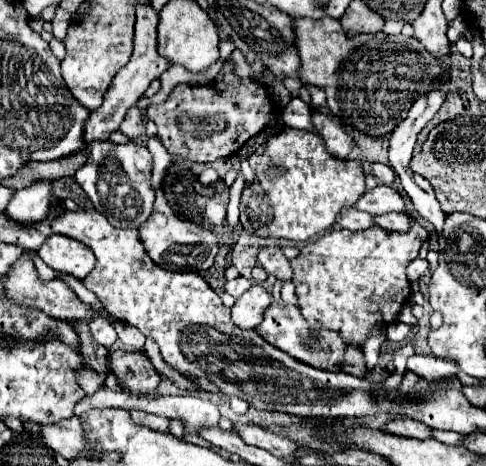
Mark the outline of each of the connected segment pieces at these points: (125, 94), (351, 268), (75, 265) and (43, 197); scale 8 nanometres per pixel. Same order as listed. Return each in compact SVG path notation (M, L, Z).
M136 5L136 35L134 35L134 53L128 61L128 65L124 65L118 73L116 79L112 81L110 91L106 91L104 95L104 103L102 107L98 107L96 111L90 113L88 123L84 125L84 139L86 143L90 143L92 139L108 139L112 131L116 131L120 127L120 121L124 119L126 111L130 107L136 105L136 101L144 95L144 91L148 89L148 85L158 79L170 65L166 59L162 59L158 55L158 39L156 39L156 25L158 25L158 11L154 11L152 5Z
M410 217L410 229L406 233L372 225L356 233L332 229L306 243L300 255L290 259L294 271L292 283L296 285L298 307L304 319L340 333L348 345L362 347L370 331L374 327L388 327L410 299L406 267L418 257L420 245L426 239L428 231Z
M50 235L44 241L44 245L38 249L38 255L54 271L68 273L78 279L84 279L96 263L92 249L88 249L84 243L80 243L72 237L64 237L64 235Z
M40 179L20 191L14 191L6 215L18 223L38 223L48 215L52 199L52 179Z

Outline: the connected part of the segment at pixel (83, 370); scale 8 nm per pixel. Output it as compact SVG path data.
M82 365L82 367L80 367L80 371L76 373L76 381L78 381L78 385L84 389L86 395L92 395L92 393L98 391L100 387L104 387L104 381L100 379L100 375L98 375L92 367L88 367L88 365Z

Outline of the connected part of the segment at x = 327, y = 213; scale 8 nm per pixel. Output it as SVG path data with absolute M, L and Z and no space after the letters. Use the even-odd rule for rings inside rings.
M286 129L280 135L270 137L262 153L256 153L250 159L258 159L256 167L256 181L252 187L244 189L242 193L242 207L240 207L240 223L246 231L260 235L260 237L282 237L292 241L308 241L316 233L322 233L334 225L336 215L340 209L352 207L364 193L366 193L366 179L362 161L358 159L338 159L326 151L324 139L320 135L314 135L310 131L298 131L298 129Z

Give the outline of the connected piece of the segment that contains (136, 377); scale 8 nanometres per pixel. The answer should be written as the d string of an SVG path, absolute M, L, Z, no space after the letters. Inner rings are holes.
M112 351L110 353L112 371L116 375L118 383L124 383L126 391L156 391L160 385L160 377L150 365L150 359L144 353L124 353L124 351Z

